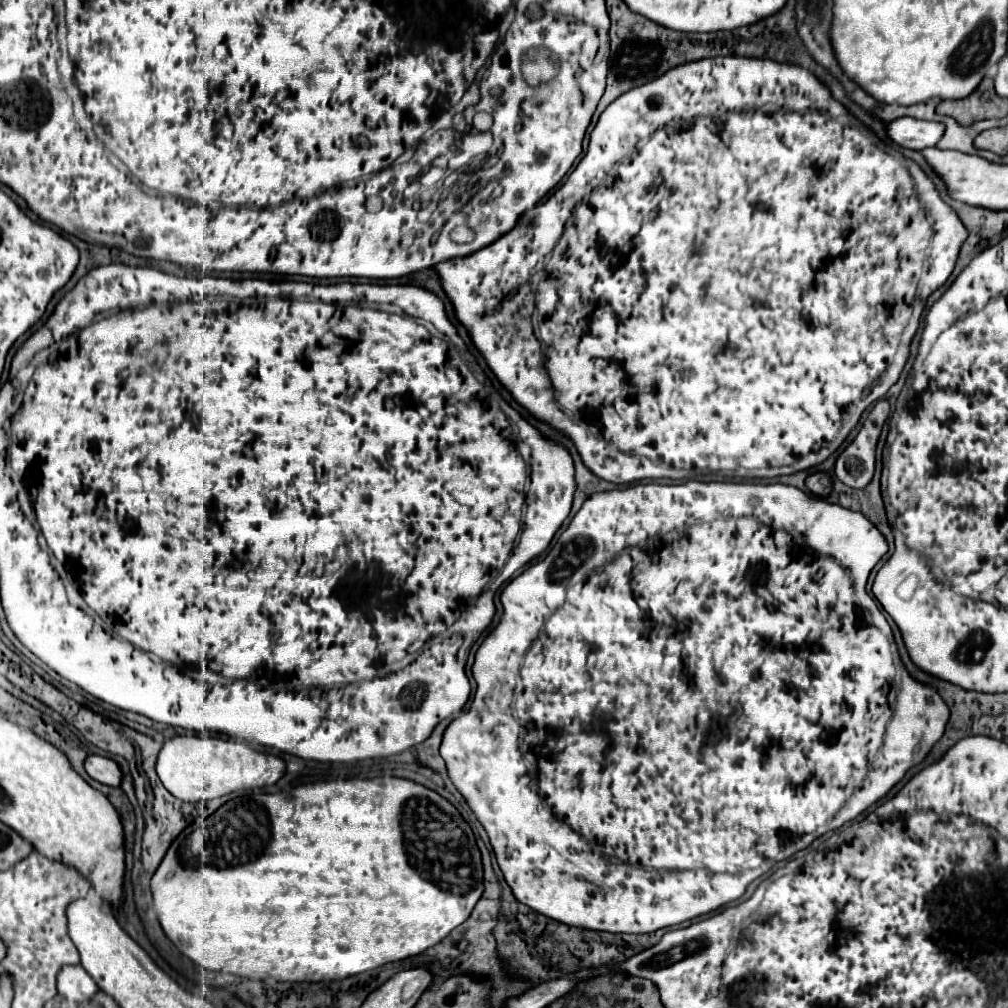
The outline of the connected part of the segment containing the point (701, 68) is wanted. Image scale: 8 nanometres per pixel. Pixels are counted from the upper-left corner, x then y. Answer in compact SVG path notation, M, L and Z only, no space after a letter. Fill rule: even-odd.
M725 56L711 57L711 59L701 59L695 63L687 63L687 65L679 65L673 67L671 71L663 73L661 77L631 89L627 93L623 93L619 99L615 99L599 117L591 139L589 139L589 147L585 157L579 161L579 165L575 167L575 171L569 175L569 179L563 183L563 187L559 187L545 203L535 205L531 211L523 213L517 221L517 225L501 235L497 241L493 241L491 245L487 245L485 249L463 257L463 259L451 259L451 261L443 261L439 265L435 265L435 271L439 275L441 287L445 291L445 295L449 297L449 301L453 303L457 321L467 327L473 345L479 349L479 353L485 357L489 369L495 373L495 377L499 379L499 383L513 395L513 399L527 409L537 421L547 423L549 427L557 429L559 433L563 433L565 437L569 437L573 441L573 445L577 447L583 465L593 471L593 475L597 475L603 481L615 483L615 485L629 485L633 481L641 481L641 479L695 479L701 475L713 475L713 473L721 473L721 475L751 475L751 477L743 477L743 479L773 479L773 477L781 477L781 475L793 475L797 471L805 471L809 467L815 467L819 463L823 463L831 453L835 453L841 443L847 439L847 435L851 433L851 429L859 423L863 411L877 401L879 393L877 383L881 379L881 375L891 367L899 347L901 347L901 339L903 339L903 331L907 327L907 357L909 359L909 347L911 341L919 329L919 319L923 315L923 309L927 305L927 299L933 291L937 291L953 273L957 257L959 257L959 249L967 239L967 227L963 225L963 221L959 219L959 215L955 213L955 209L951 205L947 205L935 183L913 163L907 161L907 167L903 165L901 159L897 159L895 155L887 153L883 147L879 147L877 137L861 127L861 123L857 123L857 119L853 119L853 123L843 123L837 117L843 117L843 113L847 113L843 109L841 103L837 103L831 97L831 91L805 67L801 65L791 65L791 63L779 63L773 59L755 59L755 57L745 56ZM767 103L775 103L777 109L775 111L763 111L761 107ZM533 269L545 269L547 275L539 281L537 293L531 291L531 271ZM537 309L541 323L539 323L539 335L541 341L545 343L545 369L549 373L549 379L541 379L541 341L535 335L535 329L531 325L531 315Z

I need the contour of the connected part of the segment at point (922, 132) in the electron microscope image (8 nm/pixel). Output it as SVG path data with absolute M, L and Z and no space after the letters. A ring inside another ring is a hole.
M901 117L887 123L889 137L907 149L927 149L935 147L943 137L945 125L937 121L923 121L915 117Z

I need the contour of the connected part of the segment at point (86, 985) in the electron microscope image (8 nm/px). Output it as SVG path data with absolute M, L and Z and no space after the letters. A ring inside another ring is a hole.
M65 965L57 975L57 991L73 1005L79 1005L95 995L97 983L81 965Z

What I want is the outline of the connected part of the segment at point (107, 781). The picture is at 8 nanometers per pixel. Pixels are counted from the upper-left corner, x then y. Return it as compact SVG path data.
M89 755L87 761L85 761L85 769L95 781L99 781L103 785L109 785L109 787L119 787L121 785L121 769L109 757Z

